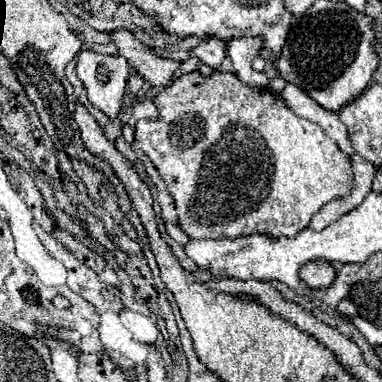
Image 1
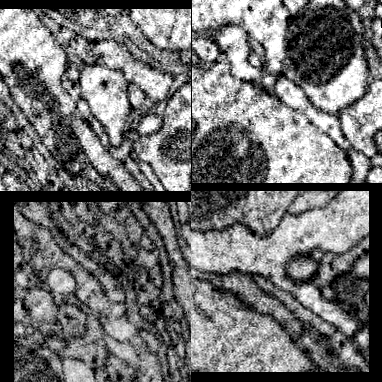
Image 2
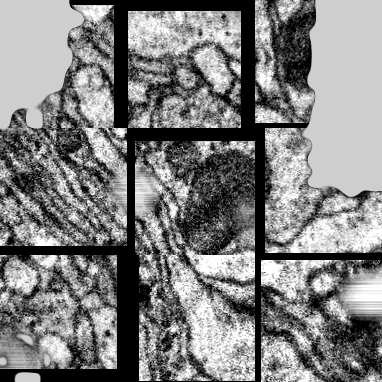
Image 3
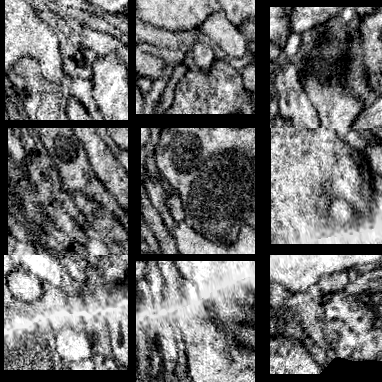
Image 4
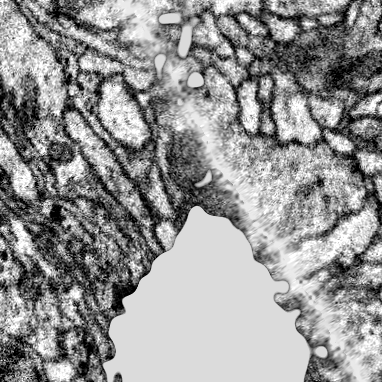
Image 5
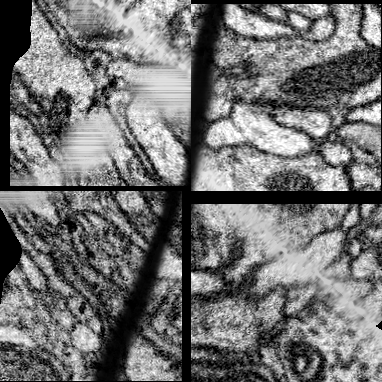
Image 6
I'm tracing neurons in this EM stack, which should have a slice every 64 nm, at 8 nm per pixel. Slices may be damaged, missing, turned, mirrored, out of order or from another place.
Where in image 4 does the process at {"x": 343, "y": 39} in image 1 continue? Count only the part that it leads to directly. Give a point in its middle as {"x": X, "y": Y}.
{"x": 326, "y": 68}

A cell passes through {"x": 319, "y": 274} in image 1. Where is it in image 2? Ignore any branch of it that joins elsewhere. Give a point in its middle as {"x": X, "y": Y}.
{"x": 302, "y": 268}

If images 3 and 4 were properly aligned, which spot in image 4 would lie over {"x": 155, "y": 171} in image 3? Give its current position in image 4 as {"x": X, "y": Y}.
{"x": 156, "y": 156}

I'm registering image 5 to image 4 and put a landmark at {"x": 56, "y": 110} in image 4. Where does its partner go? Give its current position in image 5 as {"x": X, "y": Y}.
{"x": 59, "y": 127}

